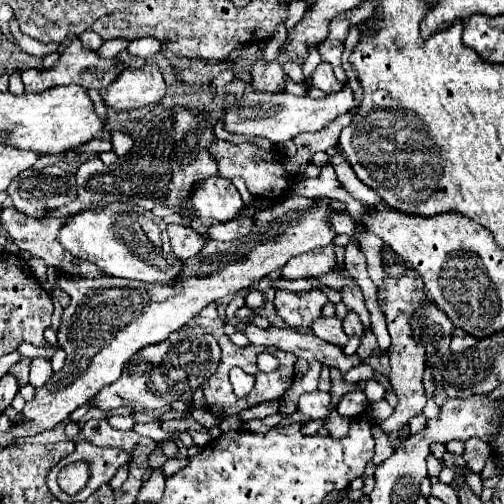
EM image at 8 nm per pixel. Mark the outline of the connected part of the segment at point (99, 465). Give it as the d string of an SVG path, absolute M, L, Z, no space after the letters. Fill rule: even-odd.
M78 442L78 444L76 444L76 450L74 450L70 456L62 458L62 460L50 470L46 482L48 482L50 492L52 492L58 500L62 500L62 502L82 502L82 500L86 500L98 486L108 484L110 478L116 474L116 470L118 470L120 466L128 464L128 462L130 462L128 454L120 452L117 448L99 448L90 444L90 442ZM74 460L86 460L86 462L90 462L90 484L86 484L86 488L84 488L82 492L78 492L78 494L74 494L74 496L68 496L68 494L58 486L56 478L58 478L60 468L66 466L66 464L70 464L70 462L74 462Z

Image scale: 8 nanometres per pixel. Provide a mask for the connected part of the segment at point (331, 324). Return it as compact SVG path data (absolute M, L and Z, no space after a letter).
M320 316L320 318L316 318L316 320L312 322L310 328L312 328L314 336L318 336L320 340L326 340L326 342L330 342L330 344L336 344L336 346L340 346L340 348L342 348L342 346L346 344L346 340L348 340L348 336L346 336L346 332L344 332L344 328L342 328L342 320L336 316Z

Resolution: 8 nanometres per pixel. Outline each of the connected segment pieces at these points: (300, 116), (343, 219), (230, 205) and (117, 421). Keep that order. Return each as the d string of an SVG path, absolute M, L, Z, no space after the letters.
M346 84L342 90L326 94L322 98L310 98L310 96L294 96L288 92L250 92L240 96L228 96L224 102L226 108L226 130L248 134L248 136L262 136L268 138L272 144L286 142L296 138L302 132L318 132L324 126L328 126L338 116L350 112L354 108L356 94Z
M334 214L334 216L330 216L328 222L332 222L330 230L334 230L336 234L352 236L352 232L354 232L354 222L352 222L352 218L348 214Z
M210 176L196 182L190 198L200 218L212 218L216 222L228 222L236 218L238 210L244 206L236 186L222 176Z
M108 416L108 422L112 428L118 428L118 430L132 430L132 426L136 424L132 420L132 416Z

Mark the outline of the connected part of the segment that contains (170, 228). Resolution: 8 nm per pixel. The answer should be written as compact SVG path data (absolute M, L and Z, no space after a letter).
M168 224L166 232L168 232L168 238L170 238L172 252L180 260L192 258L204 248L204 242L200 240L198 232L192 230L192 228L184 228L184 226L178 226L178 224Z

